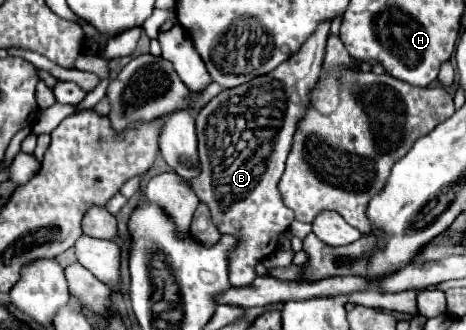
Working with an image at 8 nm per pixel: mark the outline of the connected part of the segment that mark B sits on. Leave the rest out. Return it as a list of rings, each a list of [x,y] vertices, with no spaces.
[[[322,23],[314,37],[310,37],[298,53],[294,53],[290,59],[286,59],[278,69],[254,77],[254,81],[248,81],[246,85],[238,85],[234,89],[224,89],[218,93],[210,103],[206,103],[198,117],[196,117],[196,133],[198,133],[198,151],[200,151],[200,163],[202,173],[194,179],[190,179],[190,187],[198,195],[200,201],[204,201],[210,207],[212,221],[218,227],[220,233],[230,233],[240,239],[238,249],[230,257],[230,283],[232,287],[246,287],[254,281],[256,265],[272,255],[278,245],[278,235],[294,221],[294,213],[282,203],[282,197],[276,189],[282,173],[284,163],[290,151],[292,135],[296,129],[296,123],[304,117],[310,89],[314,87],[324,59],[326,39],[328,39],[330,23]]]

